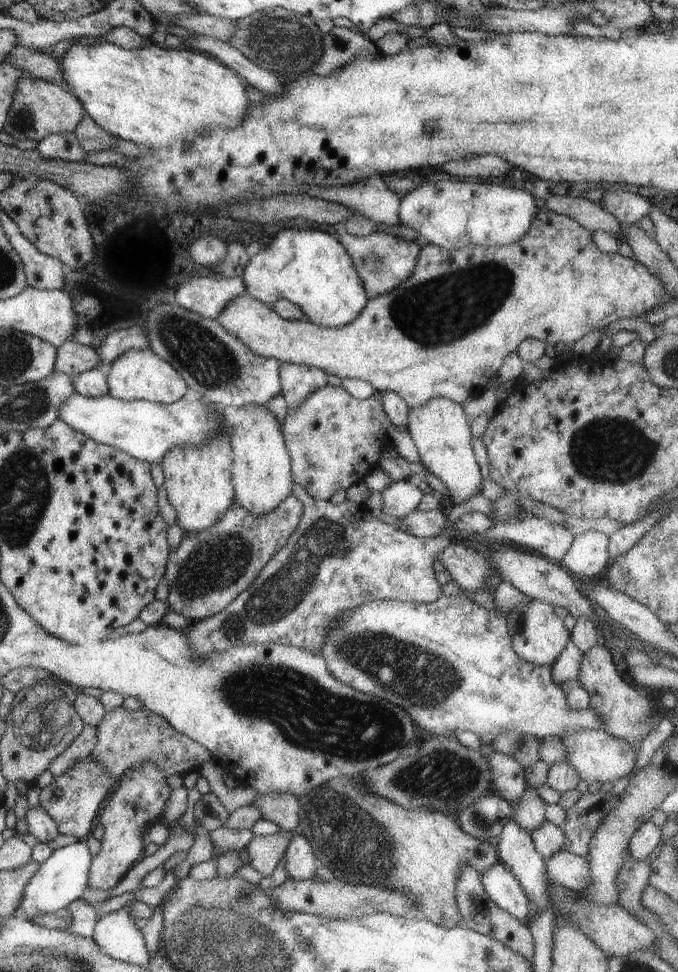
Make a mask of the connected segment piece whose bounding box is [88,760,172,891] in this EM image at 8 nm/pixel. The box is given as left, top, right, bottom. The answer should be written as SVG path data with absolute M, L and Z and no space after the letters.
M146 760L140 768L133 768L124 775L110 794L99 824L104 826L104 836L98 854L93 857L88 872L88 886L94 890L109 891L116 886L128 869L142 857L144 847L143 831L159 822L166 800L172 794L172 788L166 784L167 776L162 770Z

